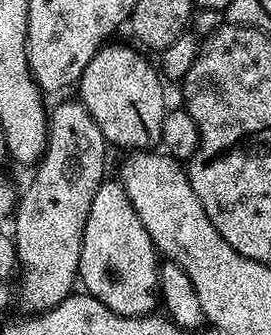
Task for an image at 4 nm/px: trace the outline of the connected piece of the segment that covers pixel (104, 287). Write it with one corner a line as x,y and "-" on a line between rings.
119,181
101,183
82,233
82,257
79,282
83,290
102,305
119,315
147,315
158,307
160,268
158,252
150,241
150,233
138,221
130,197
126,197
124,184

